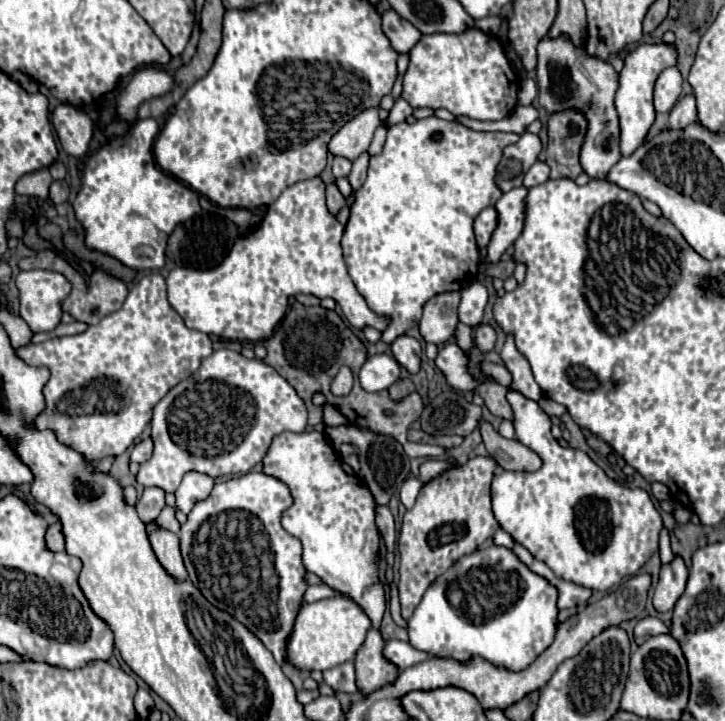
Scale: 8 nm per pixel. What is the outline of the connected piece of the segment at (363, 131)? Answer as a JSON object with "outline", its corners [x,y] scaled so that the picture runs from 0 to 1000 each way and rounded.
{"outline":[[[506,150],[487,166],[481,166],[454,197],[454,211],[459,216],[473,216],[490,225],[501,211],[506,211],[517,180],[526,166],[520,161],[520,150]]]}

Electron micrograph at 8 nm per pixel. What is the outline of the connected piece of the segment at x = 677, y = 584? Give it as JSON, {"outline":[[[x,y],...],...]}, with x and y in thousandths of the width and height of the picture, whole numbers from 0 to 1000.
{"outline":[[[934,771],[926,782],[917,782],[909,796],[909,810],[903,816],[901,840],[906,849],[923,849],[928,846],[931,835],[942,824],[948,810],[948,785]]]}

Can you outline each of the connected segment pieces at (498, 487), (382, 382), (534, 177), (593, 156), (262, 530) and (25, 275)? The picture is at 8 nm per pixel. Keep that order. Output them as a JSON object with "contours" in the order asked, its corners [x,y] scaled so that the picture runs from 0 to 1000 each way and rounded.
{"contours":[[[[699,538],[699,558],[713,577],[713,610],[741,627],[749,635],[749,646],[741,655],[694,655],[691,660],[680,663],[677,688],[688,730],[705,741],[713,755],[724,757],[741,777],[752,779],[771,802],[804,816],[834,821],[859,802],[873,799],[898,774],[898,768],[909,763],[909,738],[914,724],[895,685],[884,677],[862,677],[854,669],[837,663],[837,657],[804,624],[799,627],[790,621],[774,621],[760,602],[757,577],[741,563],[738,555],[724,552],[708,538]]],[[[517,491],[501,505],[495,516],[495,530],[506,544],[523,544],[534,541],[550,524],[550,516],[553,508],[542,494]]],[[[738,225],[732,233],[730,233],[730,239],[724,241],[724,258],[727,261],[732,261],[732,258],[741,258],[741,255],[749,255],[749,252],[754,252],[757,250],[757,230],[752,227],[752,225]]],[[[749,53],[741,64],[741,78],[746,147],[757,158],[777,150],[804,150],[804,155],[810,155],[812,180],[801,211],[801,230],[815,250],[834,250],[843,230],[857,219],[854,166],[846,147],[851,125],[851,100],[837,86],[815,80],[804,67],[793,67],[785,55]]],[[[341,655],[335,660],[327,660],[327,663],[319,663],[319,666],[310,666],[310,669],[299,669],[291,680],[291,685],[283,691],[283,693],[274,693],[269,699],[269,705],[261,710],[258,716],[258,724],[250,730],[250,768],[252,768],[252,777],[255,777],[255,788],[261,793],[261,802],[263,807],[280,821],[280,827],[297,838],[302,846],[310,846],[310,849],[319,849],[319,854],[324,854],[330,863],[335,863],[363,893],[371,904],[377,904],[379,915],[390,924],[393,921],[393,890],[396,890],[396,882],[401,879],[401,865],[407,860],[407,849],[415,843],[415,829],[418,829],[418,821],[423,816],[418,799],[418,782],[415,782],[415,755],[412,749],[407,749],[404,743],[399,743],[390,730],[388,730],[388,710],[393,705],[401,702],[401,685],[399,685],[399,677],[379,666],[377,660],[368,660],[363,655]]],[[[68,374],[26,377],[23,399],[29,411],[29,441],[46,460],[70,460],[84,447],[84,419],[98,405],[90,383]]]]}

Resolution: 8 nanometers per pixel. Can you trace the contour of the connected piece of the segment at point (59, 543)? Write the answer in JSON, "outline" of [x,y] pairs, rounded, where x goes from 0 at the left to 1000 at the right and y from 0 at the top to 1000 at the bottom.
{"outline":[[[76,724],[73,730],[68,730],[68,735],[65,735],[65,760],[70,760],[73,766],[87,766],[90,763],[90,743],[84,738],[84,724]]]}

